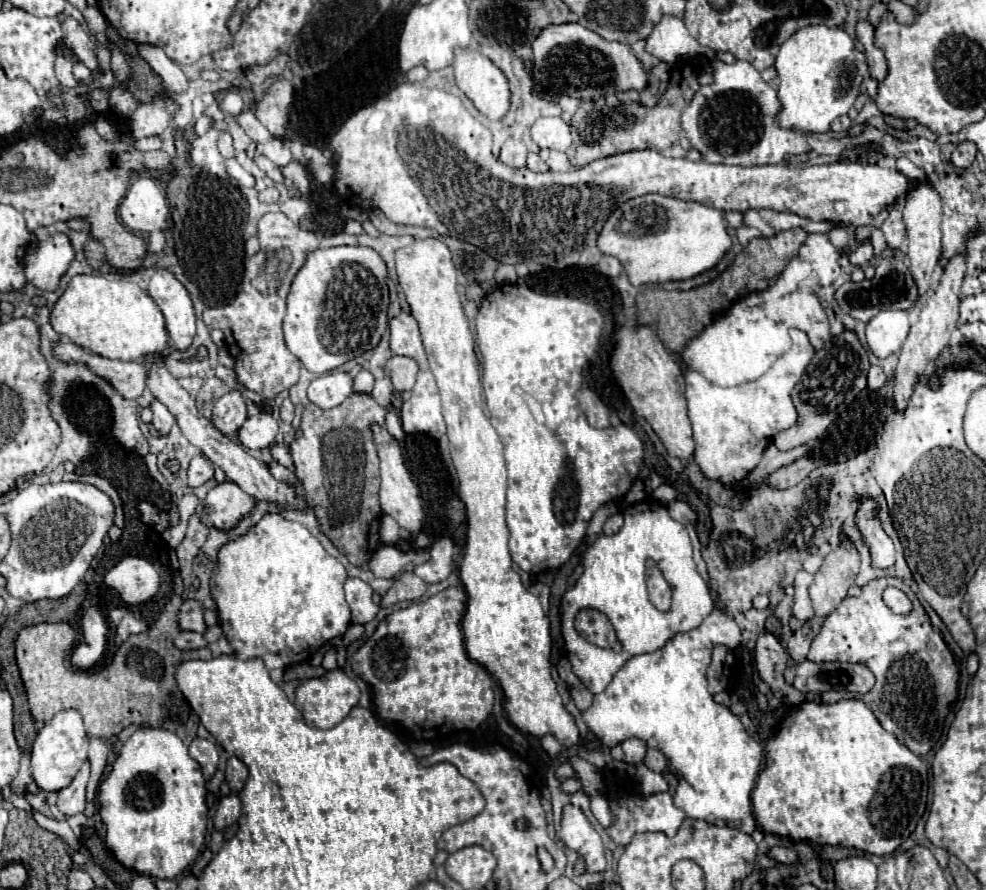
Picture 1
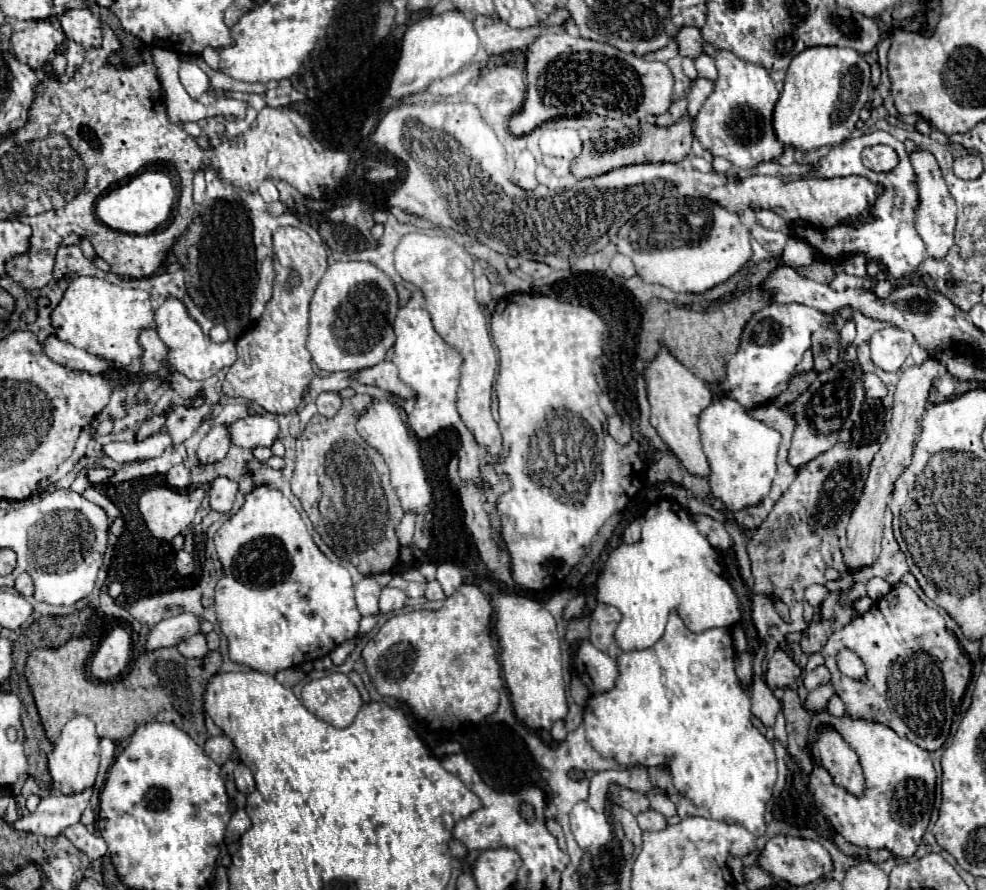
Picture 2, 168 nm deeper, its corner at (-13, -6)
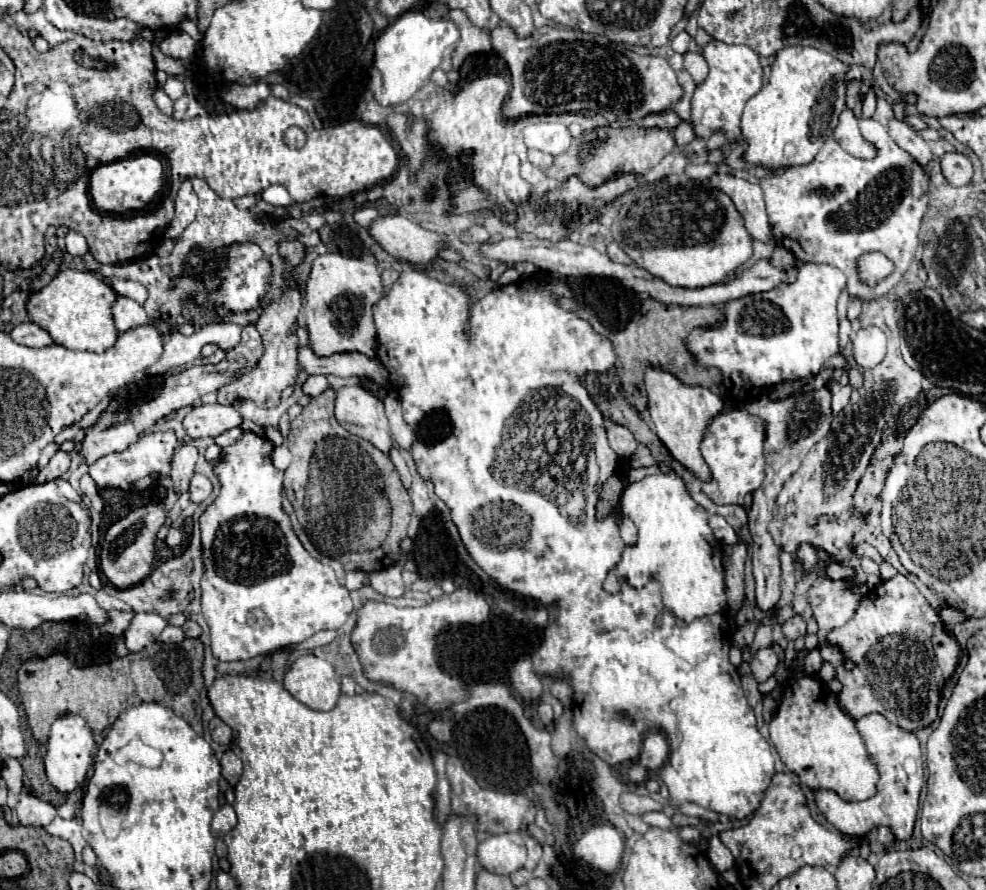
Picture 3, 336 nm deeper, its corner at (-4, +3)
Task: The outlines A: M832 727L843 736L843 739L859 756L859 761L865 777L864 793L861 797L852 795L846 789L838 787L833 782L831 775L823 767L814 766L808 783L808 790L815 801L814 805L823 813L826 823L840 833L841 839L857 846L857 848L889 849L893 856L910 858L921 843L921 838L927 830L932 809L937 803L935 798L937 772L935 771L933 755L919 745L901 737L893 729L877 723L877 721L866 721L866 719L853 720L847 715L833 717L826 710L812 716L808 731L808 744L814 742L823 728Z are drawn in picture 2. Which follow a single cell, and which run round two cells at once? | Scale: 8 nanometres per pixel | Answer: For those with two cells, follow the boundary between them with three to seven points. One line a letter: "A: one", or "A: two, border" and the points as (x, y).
A: one

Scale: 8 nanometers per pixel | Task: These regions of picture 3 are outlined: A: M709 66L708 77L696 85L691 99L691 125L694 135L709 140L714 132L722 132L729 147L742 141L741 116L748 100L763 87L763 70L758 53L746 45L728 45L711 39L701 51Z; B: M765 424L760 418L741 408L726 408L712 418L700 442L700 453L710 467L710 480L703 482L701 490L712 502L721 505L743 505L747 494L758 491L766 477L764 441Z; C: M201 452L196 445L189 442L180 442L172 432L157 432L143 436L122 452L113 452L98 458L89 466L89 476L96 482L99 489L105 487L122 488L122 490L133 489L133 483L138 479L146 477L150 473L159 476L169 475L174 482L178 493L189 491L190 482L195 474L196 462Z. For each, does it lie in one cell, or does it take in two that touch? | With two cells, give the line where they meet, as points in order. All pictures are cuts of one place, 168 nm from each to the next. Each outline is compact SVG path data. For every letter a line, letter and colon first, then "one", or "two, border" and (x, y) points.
A: one
B: one
C: two, border (180, 442), (169, 461), (168, 474)

